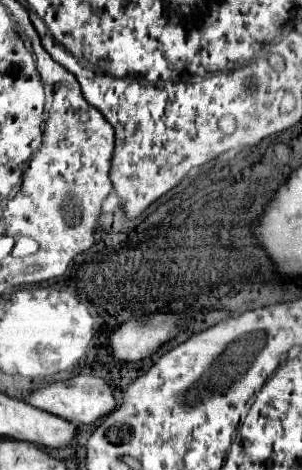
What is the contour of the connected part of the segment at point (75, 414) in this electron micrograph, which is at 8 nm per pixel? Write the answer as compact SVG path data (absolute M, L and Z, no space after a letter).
M79 375L73 377L69 381L59 381L59 383L51 383L47 387L35 389L25 397L25 403L35 405L47 413L53 413L61 419L67 419L71 423L95 423L97 419L109 415L115 409L115 397L113 397L113 387L101 379L101 377L93 377L93 375Z

